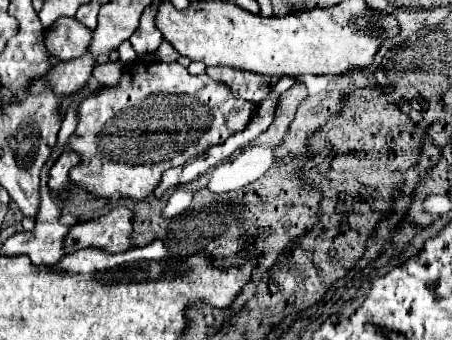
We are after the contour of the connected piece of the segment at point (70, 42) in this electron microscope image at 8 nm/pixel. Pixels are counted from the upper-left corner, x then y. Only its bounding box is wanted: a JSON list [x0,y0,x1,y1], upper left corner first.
[45,18,91,60]

